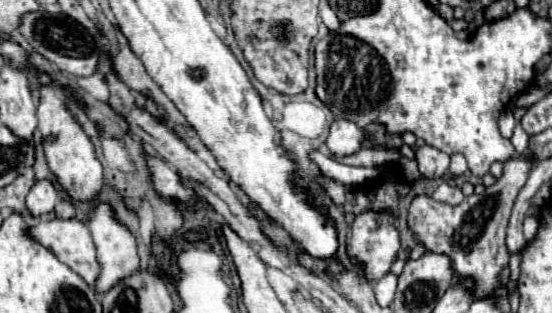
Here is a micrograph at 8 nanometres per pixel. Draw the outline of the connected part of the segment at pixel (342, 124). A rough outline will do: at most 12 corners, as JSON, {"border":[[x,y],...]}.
{"border":[[335,119],[325,145],[335,157],[357,153],[371,137]]}

